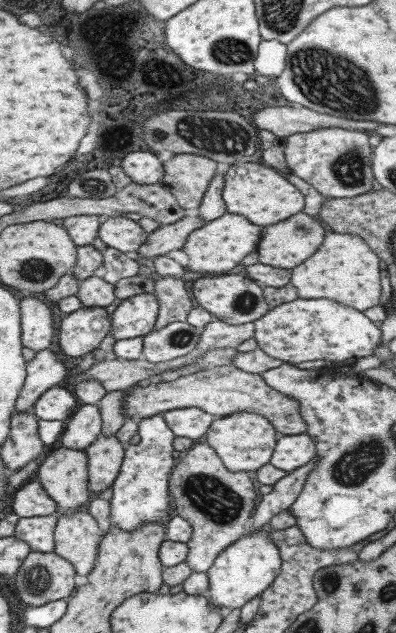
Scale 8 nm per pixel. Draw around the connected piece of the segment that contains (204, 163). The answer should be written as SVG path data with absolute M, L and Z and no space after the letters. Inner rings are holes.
M174 154L162 163L162 169L163 176L158 183L174 196L176 203L182 209L196 209L200 205L210 179L215 175L216 162L201 155Z

